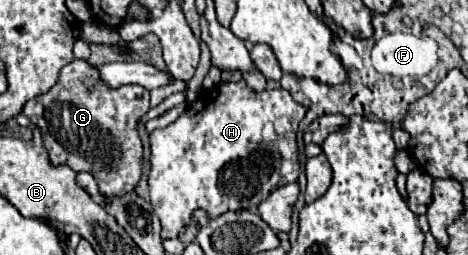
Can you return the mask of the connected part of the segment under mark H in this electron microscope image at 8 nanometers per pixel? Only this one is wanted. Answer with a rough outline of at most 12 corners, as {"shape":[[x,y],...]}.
{"shape":[[240,82],[150,134],[162,238],[300,174],[306,108]]}

